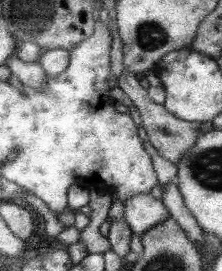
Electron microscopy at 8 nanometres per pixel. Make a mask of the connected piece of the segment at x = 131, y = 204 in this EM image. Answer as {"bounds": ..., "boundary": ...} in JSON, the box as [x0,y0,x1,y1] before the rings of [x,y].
{"bounds":[124,194,170,234],"boundary":[[[150,194],[130,196],[124,203],[124,217],[132,232],[144,234],[152,226],[170,216],[164,203]]]}

